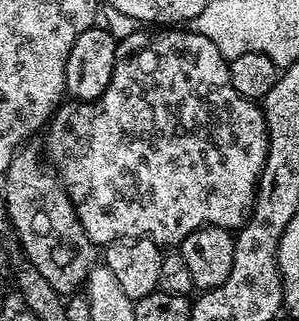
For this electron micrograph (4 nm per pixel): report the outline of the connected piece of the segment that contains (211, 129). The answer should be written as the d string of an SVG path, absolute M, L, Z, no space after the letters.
M159 27L156 28L156 33L143 33L137 31L133 35L122 38L115 47L115 66L113 67L113 79L109 83L109 87L105 87L102 97L96 101L75 101L74 103L60 104L59 108L55 110L49 124L46 126L45 134L47 133L47 145L45 144L45 153L49 158L50 164L53 166L56 173L59 175L59 180L62 181L65 191L69 195L69 199L73 203L73 207L80 217L81 225L88 233L88 237L95 243L96 246L106 247L112 241L121 241L124 237L147 237L151 241L155 241L160 247L175 247L180 241L184 241L187 236L199 229L202 225L216 225L222 229L230 229L232 231L238 230L247 222L248 217L251 216L251 209L255 205L255 191L259 187L259 176L263 170L263 164L267 161L267 120L263 117L262 108L254 100L245 98L234 90L230 83L230 71L228 69L228 58L222 57L217 51L217 47L209 39L205 39L203 35L194 31L188 31L183 27Z

